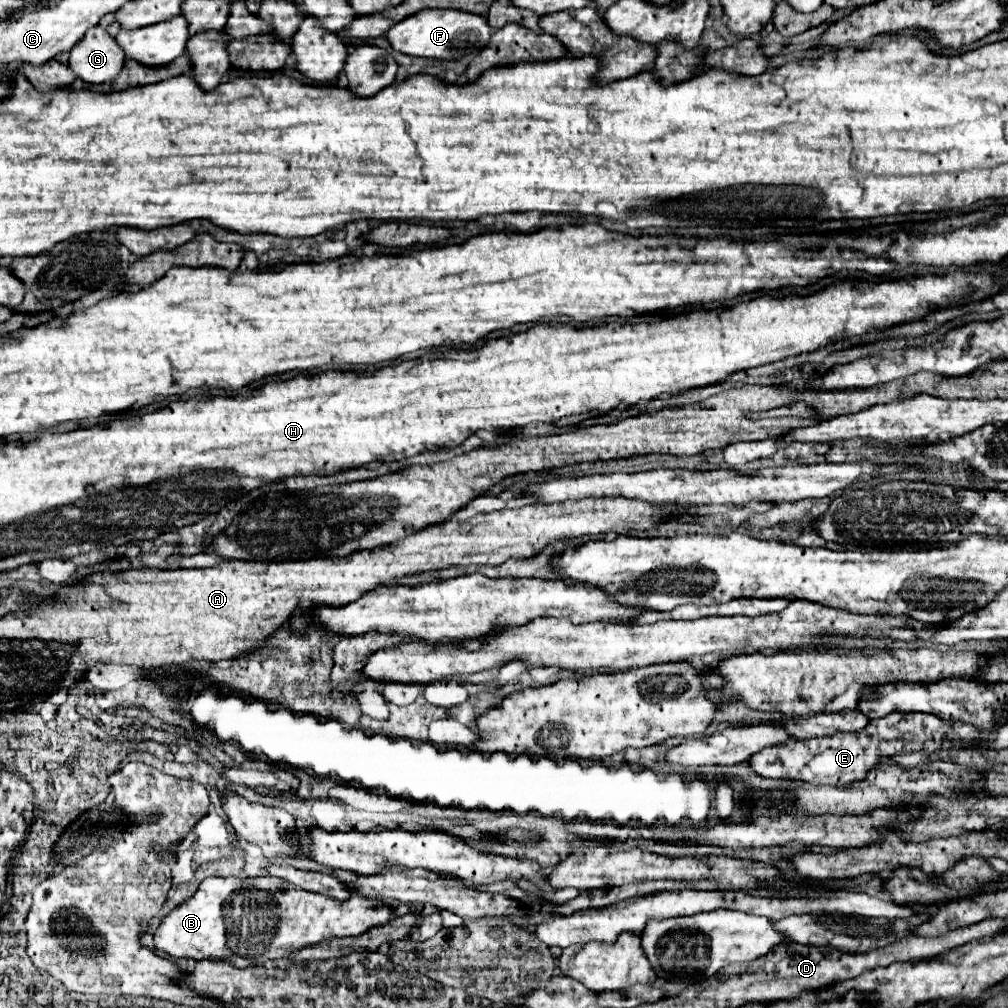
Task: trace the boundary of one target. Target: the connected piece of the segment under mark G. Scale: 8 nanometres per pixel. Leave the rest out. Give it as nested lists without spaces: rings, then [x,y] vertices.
[[[96,25],[96,27],[88,29],[84,39],[72,47],[68,63],[70,63],[70,69],[74,71],[76,77],[80,77],[88,83],[106,83],[106,81],[112,81],[122,71],[124,61],[126,61],[126,55],[120,49],[120,45],[116,43],[116,39],[104,27]]]

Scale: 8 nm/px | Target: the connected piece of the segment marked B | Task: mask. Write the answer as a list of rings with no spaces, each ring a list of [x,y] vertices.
[[[268,875],[252,881],[254,883],[246,887],[244,881],[238,877],[206,877],[190,899],[182,901],[170,915],[164,917],[158,931],[154,933],[154,947],[172,957],[186,957],[196,961],[202,959],[228,961],[236,967],[248,967],[248,965],[262,965],[266,959],[288,957],[292,951],[308,945],[316,945],[328,937],[362,935],[372,927],[386,925],[394,913],[390,905],[386,903],[380,905],[378,899],[368,899],[356,893],[348,901],[338,901],[322,893],[296,889],[280,877]]]

